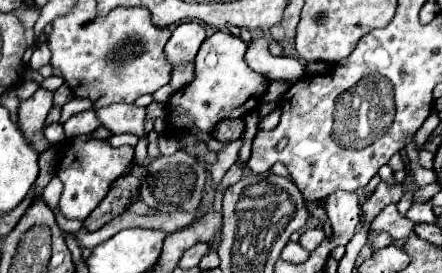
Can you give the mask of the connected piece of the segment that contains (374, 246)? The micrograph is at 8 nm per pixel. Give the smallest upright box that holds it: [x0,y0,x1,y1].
[368,228,392,252]

